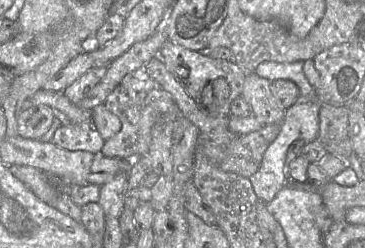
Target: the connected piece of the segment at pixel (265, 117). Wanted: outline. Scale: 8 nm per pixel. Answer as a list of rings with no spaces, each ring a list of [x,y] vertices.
[[[254,72],[247,73],[242,97],[252,108],[252,115],[263,125],[281,124],[286,109],[281,106],[271,92],[271,81]]]

